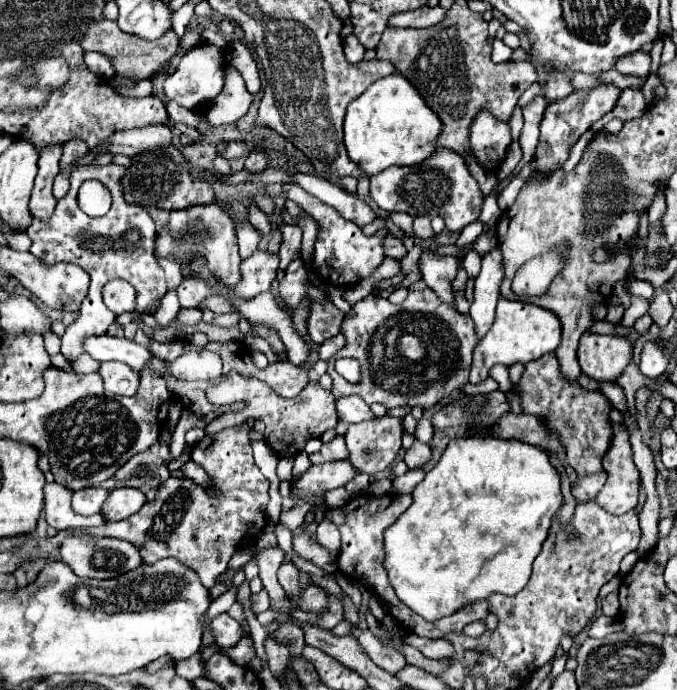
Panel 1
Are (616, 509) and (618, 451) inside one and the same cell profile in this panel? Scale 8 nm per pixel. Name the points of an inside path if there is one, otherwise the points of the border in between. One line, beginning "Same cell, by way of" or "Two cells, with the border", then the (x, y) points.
Same cell, by way of (616, 481)

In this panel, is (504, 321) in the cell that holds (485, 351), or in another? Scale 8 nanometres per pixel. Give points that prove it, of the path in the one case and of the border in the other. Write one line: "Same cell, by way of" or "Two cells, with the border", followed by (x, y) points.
Same cell, by way of (498, 338)

